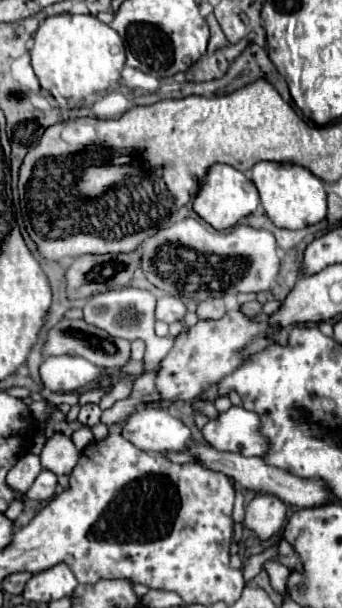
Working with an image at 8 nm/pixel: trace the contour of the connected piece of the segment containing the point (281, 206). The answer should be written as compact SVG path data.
M262 161L252 167L250 179L254 181L260 193L260 203L274 225L284 229L302 229L326 217L324 183L316 175L312 175L308 169L300 165L282 165L282 163Z

